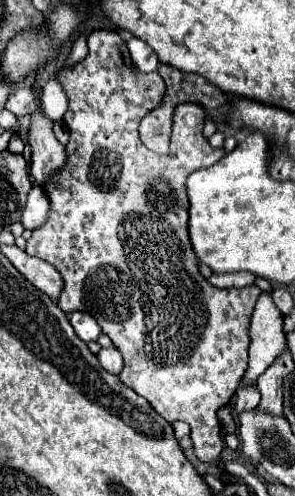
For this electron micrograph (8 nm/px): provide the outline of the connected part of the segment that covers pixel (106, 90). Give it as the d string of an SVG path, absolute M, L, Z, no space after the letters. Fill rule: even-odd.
M94 30L88 36L88 56L74 64L74 66L64 66L58 70L58 82L62 84L62 88L66 90L68 96L68 112L64 114L64 124L68 126L70 132L70 142L66 146L68 150L68 166L64 170L64 174L60 174L60 182L58 186L48 186L48 198L52 204L52 214L48 218L48 222L44 226L40 226L40 230L32 232L32 238L26 242L26 252L30 256L42 258L46 262L50 262L64 278L64 292L60 294L58 306L64 312L74 312L74 310L82 310L88 312L92 316L96 316L96 322L100 322L102 334L106 334L112 344L120 350L122 358L124 358L124 368L118 374L120 380L130 386L134 392L138 392L140 396L144 396L150 406L166 420L166 422L176 422L182 420L186 424L190 424L190 438L194 442L196 448L196 456L202 462L208 464L216 464L220 460L220 452L222 452L222 432L220 432L220 422L216 418L216 410L224 404L228 404L240 384L240 378L246 372L248 366L248 318L252 316L256 298L260 296L260 288L250 284L244 288L214 288L206 282L206 278L200 276L198 272L198 262L196 262L196 254L192 254L190 242L188 242L188 198L186 198L186 178L190 176L190 172L196 172L200 168L208 168L212 164L216 164L222 156L224 150L222 148L210 148L208 142L202 136L202 128L204 128L204 112L200 106L196 104L180 104L176 106L174 112L174 120L172 120L172 136L170 136L170 154L154 154L148 152L148 148L140 142L140 134L138 134L138 124L140 120L150 114L152 110L156 110L166 94L166 84L160 78L158 72L150 72L150 74L138 74L132 70L130 64L130 54L126 48L126 42L120 38L118 32L112 30Z

